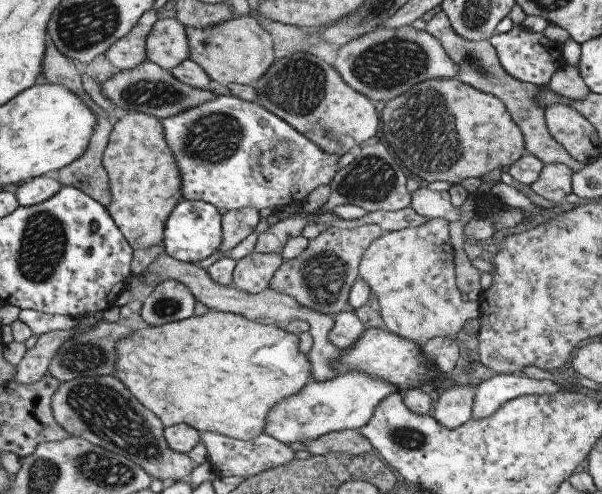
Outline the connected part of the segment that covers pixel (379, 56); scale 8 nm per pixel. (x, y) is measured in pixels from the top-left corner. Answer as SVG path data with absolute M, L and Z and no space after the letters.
M411 25L402 28L376 28L338 48L332 64L342 81L370 102L388 102L406 93L414 84L431 79L454 79L458 66L446 56L440 42Z

